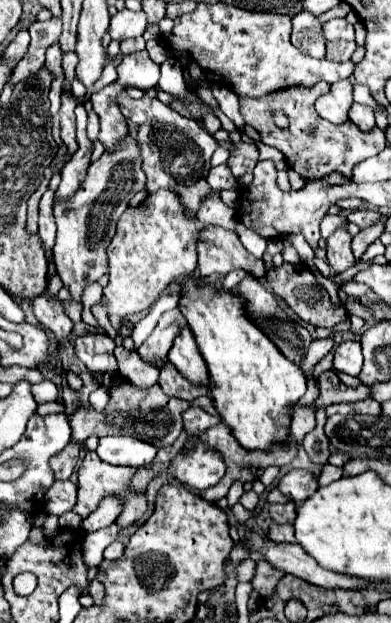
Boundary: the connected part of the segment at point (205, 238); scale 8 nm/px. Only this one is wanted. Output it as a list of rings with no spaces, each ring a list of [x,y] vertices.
[[[210,224],[202,228],[200,238],[196,242],[196,250],[198,250],[198,274],[202,278],[226,274],[234,268],[252,270],[256,278],[266,276],[264,262],[252,258],[242,246],[240,238],[222,226]]]

